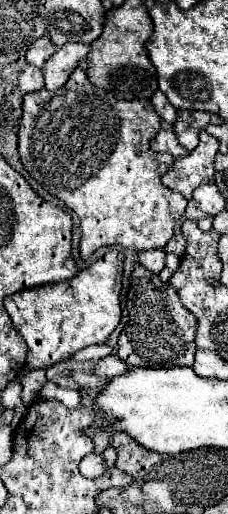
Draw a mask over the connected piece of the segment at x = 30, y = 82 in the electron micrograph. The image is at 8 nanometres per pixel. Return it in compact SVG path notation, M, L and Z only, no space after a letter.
M31 64L25 66L25 70L19 74L19 88L21 88L23 94L41 90L41 88L43 88L43 74L41 74L41 68L31 66Z

